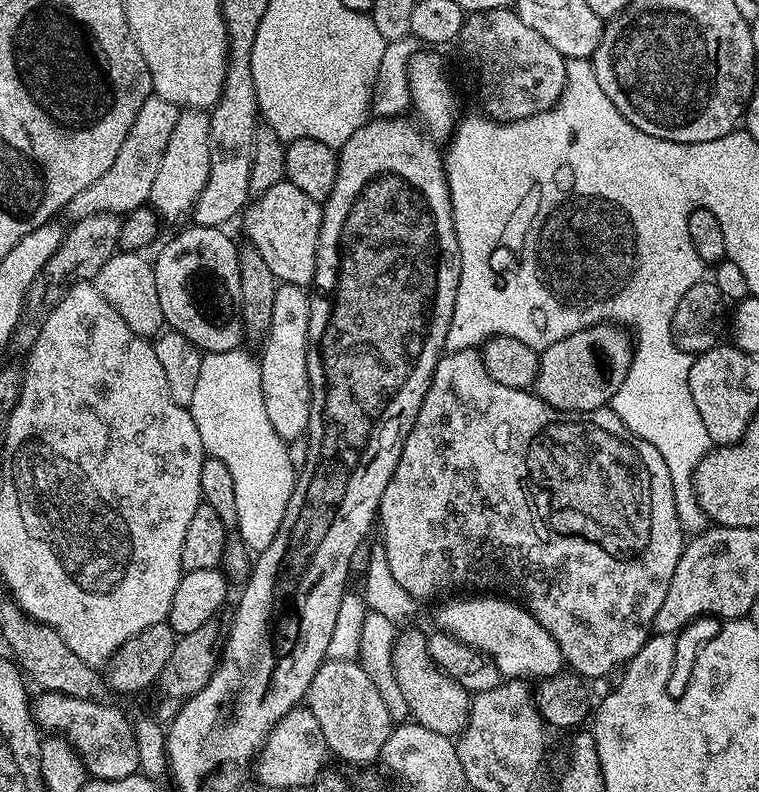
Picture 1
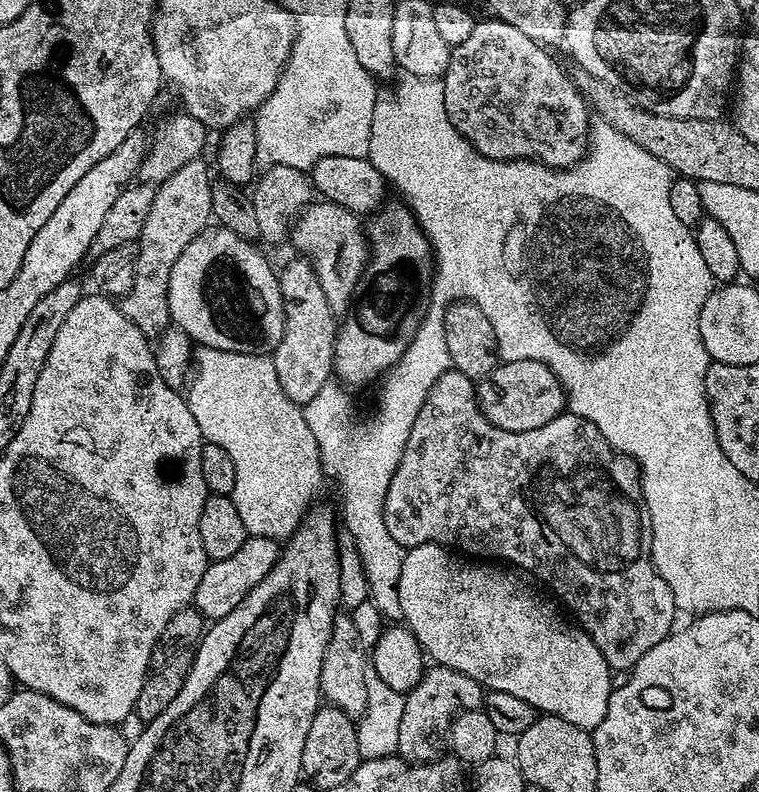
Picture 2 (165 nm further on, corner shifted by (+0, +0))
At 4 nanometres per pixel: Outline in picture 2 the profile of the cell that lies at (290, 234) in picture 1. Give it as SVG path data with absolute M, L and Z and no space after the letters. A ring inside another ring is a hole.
M313 202L297 216L296 223L292 225L290 244L314 266L314 274L318 274L322 294L326 294L326 302L330 302L332 313L337 318L343 317L354 303L356 285L361 283L364 265L368 263L370 255L365 229L356 213L348 212L337 204Z

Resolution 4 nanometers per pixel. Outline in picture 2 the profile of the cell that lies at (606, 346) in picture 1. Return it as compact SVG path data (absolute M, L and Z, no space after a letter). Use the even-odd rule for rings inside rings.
M506 360L497 363L494 371L479 381L478 395L484 417L494 426L511 432L529 432L549 427L561 419L566 408L564 388L554 370L533 360Z

